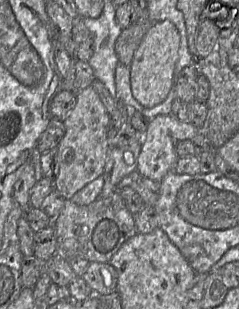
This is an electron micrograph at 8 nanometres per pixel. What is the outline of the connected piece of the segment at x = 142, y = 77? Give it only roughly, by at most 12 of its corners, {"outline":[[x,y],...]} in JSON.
{"outline":[[153,23],[130,65],[131,92],[143,107],[175,85],[179,32]]}

